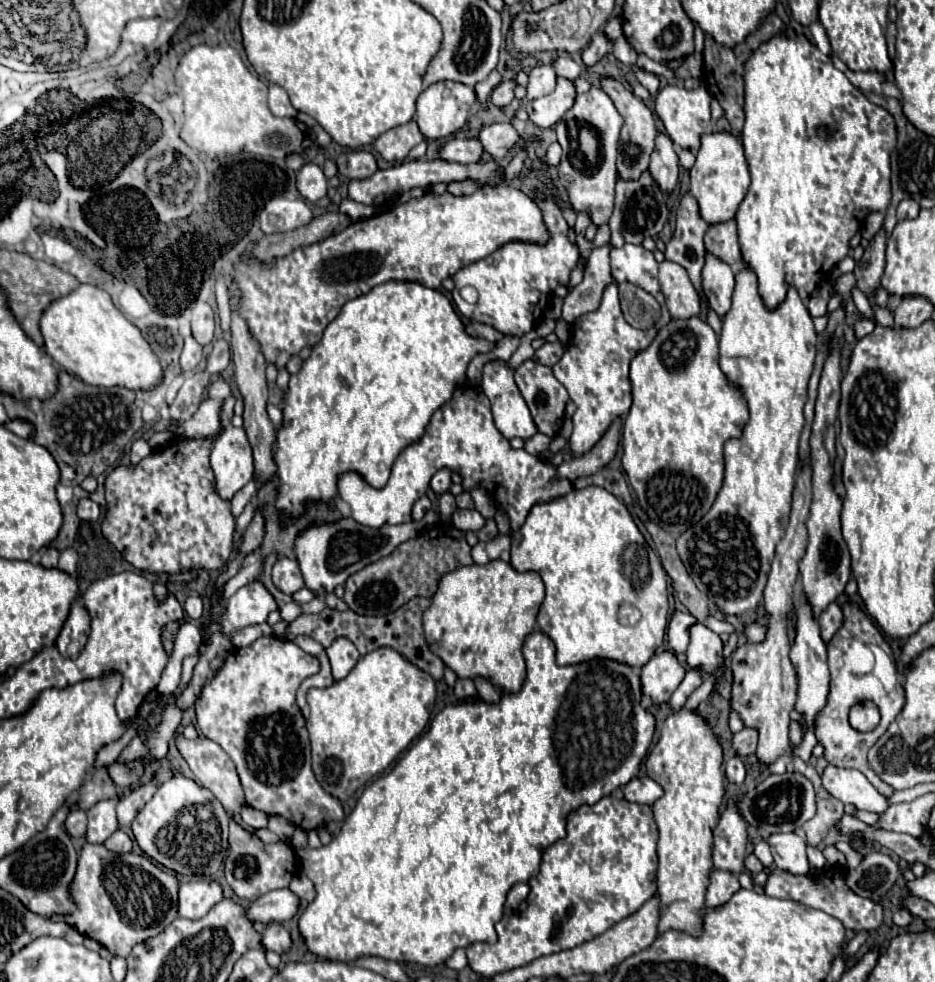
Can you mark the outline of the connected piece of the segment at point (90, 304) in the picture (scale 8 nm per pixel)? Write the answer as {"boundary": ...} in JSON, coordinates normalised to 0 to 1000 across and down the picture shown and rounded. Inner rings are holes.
{"boundary":[[[86,289],[66,303],[60,303],[43,322],[43,338],[47,344],[47,356],[56,367],[63,371],[66,379],[79,381],[98,393],[135,393],[139,397],[160,397],[173,385],[173,375],[158,348],[152,344],[150,336],[133,324],[133,320],[120,310],[116,297],[107,295],[101,289]]]}

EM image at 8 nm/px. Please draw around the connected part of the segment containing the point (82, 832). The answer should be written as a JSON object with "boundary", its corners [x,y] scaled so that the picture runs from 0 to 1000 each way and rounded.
{"boundary":[[[90,825],[75,827],[71,833],[71,845],[79,853],[90,853],[92,851],[92,827]]]}

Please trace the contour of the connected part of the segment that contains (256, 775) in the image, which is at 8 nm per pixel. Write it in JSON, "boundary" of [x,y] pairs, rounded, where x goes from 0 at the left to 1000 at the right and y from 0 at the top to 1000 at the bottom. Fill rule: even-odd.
{"boundary":[[[282,648],[276,650],[270,658],[252,660],[250,664],[246,664],[237,682],[233,682],[227,695],[218,699],[210,715],[212,739],[216,747],[233,756],[252,778],[257,796],[261,800],[263,819],[291,831],[304,831],[323,845],[338,845],[355,835],[364,837],[368,833],[366,817],[342,800],[332,782],[332,756],[327,735],[323,731],[321,721],[314,717],[314,709],[321,695],[329,688],[336,688],[340,682],[342,672],[338,668],[327,666],[314,654],[295,648]]]}

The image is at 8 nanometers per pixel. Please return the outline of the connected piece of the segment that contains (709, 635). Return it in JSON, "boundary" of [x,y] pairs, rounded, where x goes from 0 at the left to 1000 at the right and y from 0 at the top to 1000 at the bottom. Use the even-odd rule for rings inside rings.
{"boundary":[[[744,633],[738,637],[738,656],[734,662],[736,678],[751,678],[753,688],[766,684],[772,688],[772,652],[766,644]]]}

